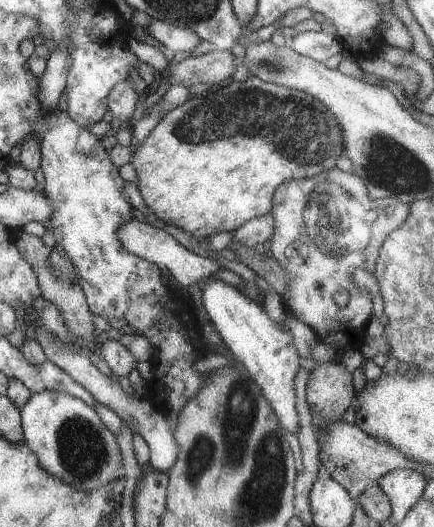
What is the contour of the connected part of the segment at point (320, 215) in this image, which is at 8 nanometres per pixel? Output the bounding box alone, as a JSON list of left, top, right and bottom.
[270,168,410,352]

